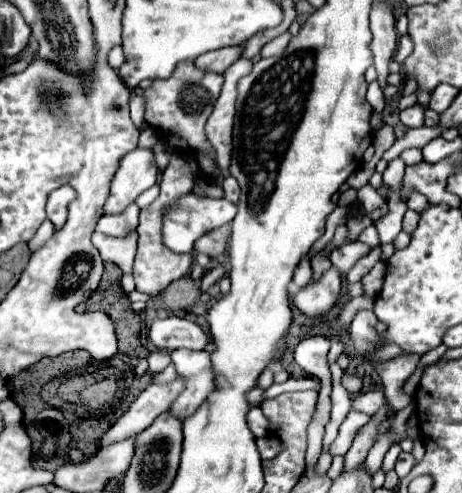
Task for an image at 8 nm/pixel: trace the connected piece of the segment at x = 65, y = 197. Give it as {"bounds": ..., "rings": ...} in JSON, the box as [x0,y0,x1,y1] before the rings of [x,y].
{"bounds":[47,186,75,230],"rings":[[[61,186],[49,194],[47,200],[47,218],[53,222],[55,230],[59,230],[67,220],[67,206],[75,198],[75,190],[71,186]]]}

